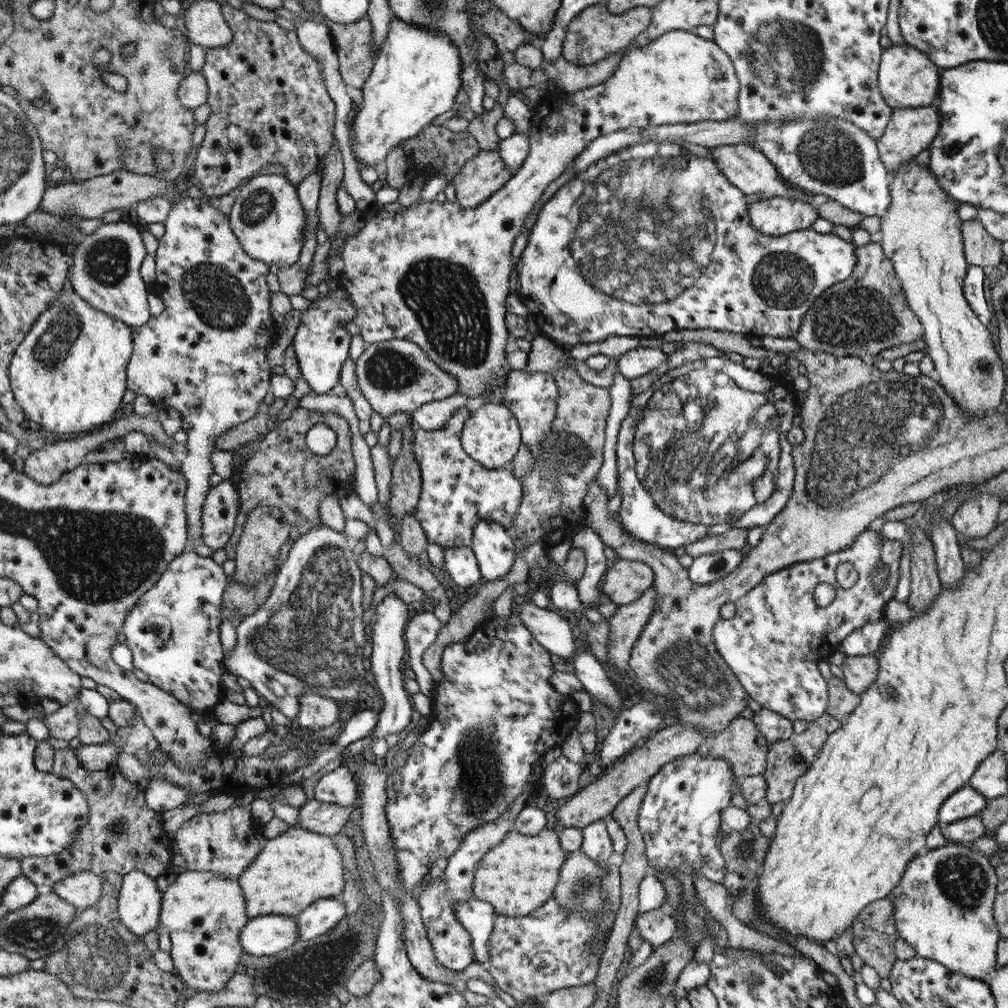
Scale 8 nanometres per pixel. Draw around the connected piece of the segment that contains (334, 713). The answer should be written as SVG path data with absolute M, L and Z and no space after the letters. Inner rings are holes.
M302 693L301 712L298 713L298 724L310 731L322 731L326 726L339 722L340 709L336 701L318 693Z

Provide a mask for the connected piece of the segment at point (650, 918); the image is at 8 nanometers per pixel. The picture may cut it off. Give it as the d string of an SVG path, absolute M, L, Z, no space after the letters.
M656 908L637 914L633 926L639 928L640 935L654 948L669 942L677 933L676 919L671 911Z

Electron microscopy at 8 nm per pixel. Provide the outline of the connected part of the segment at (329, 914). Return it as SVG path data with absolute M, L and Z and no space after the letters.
M320 898L297 917L301 928L300 939L313 942L330 932L346 916L346 904L342 898Z

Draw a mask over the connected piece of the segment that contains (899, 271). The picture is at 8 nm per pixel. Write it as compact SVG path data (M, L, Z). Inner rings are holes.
M914 158L904 161L895 169L894 181L890 185L892 201L882 215L880 234L886 258L890 258L894 270L901 281L902 290L908 306L916 313L923 325L923 339L928 355L934 361L936 372L940 375L939 384L945 392L972 417L984 417L997 412L1003 401L1006 376L1002 371L1003 363L994 344L992 333L978 315L968 305L963 293L963 282L969 264L964 256L962 231L958 204L961 201L950 197L938 184L938 177L928 165L916 164Z

